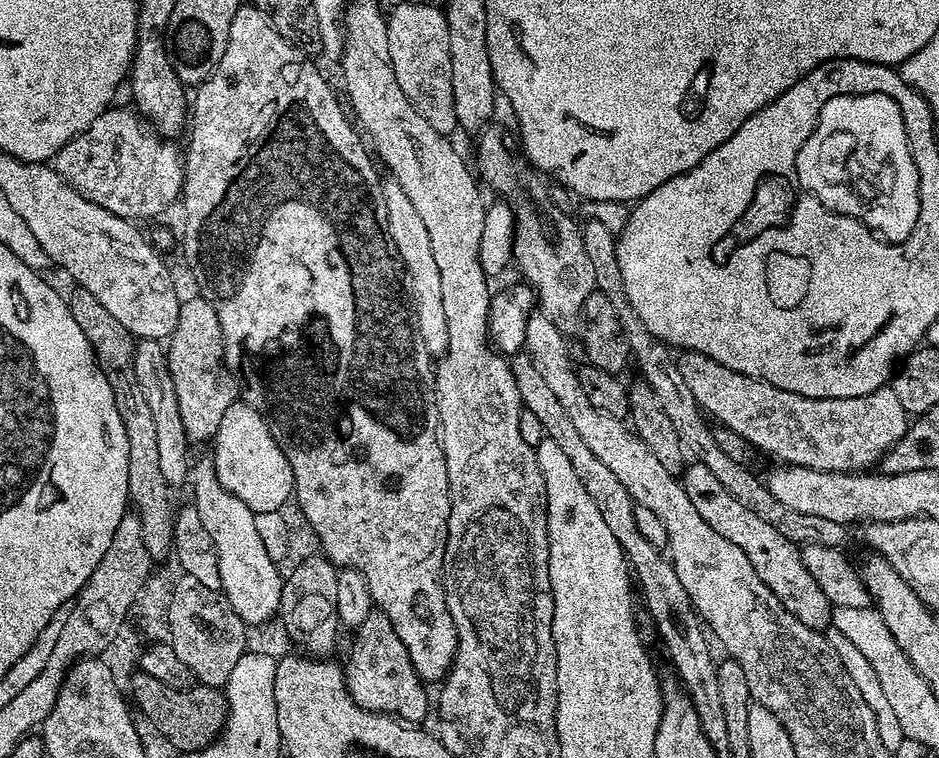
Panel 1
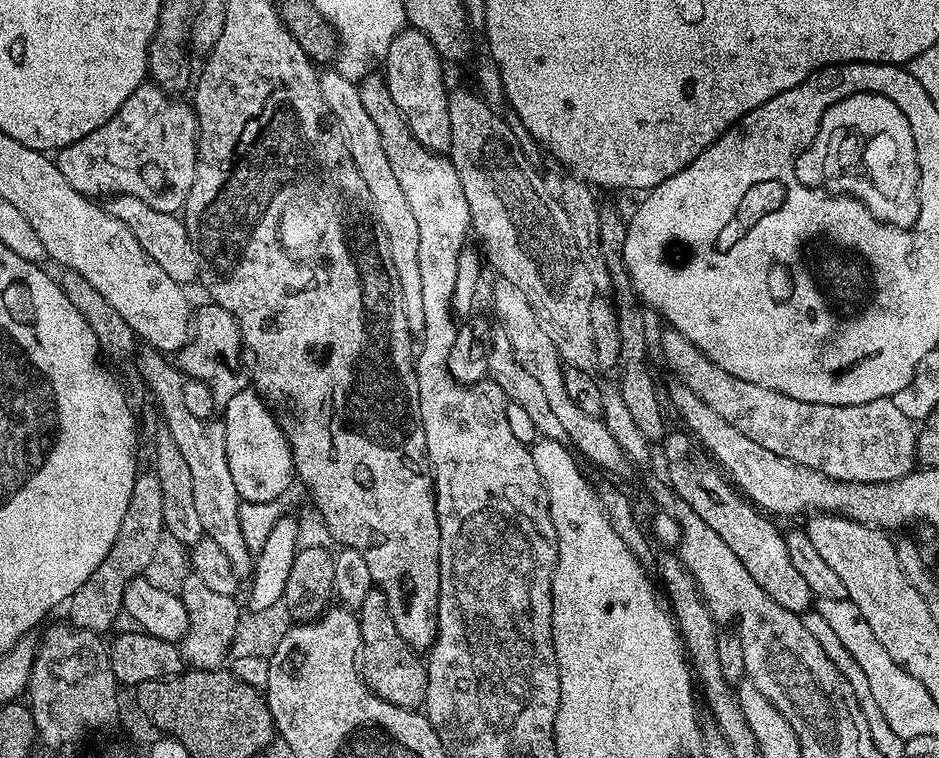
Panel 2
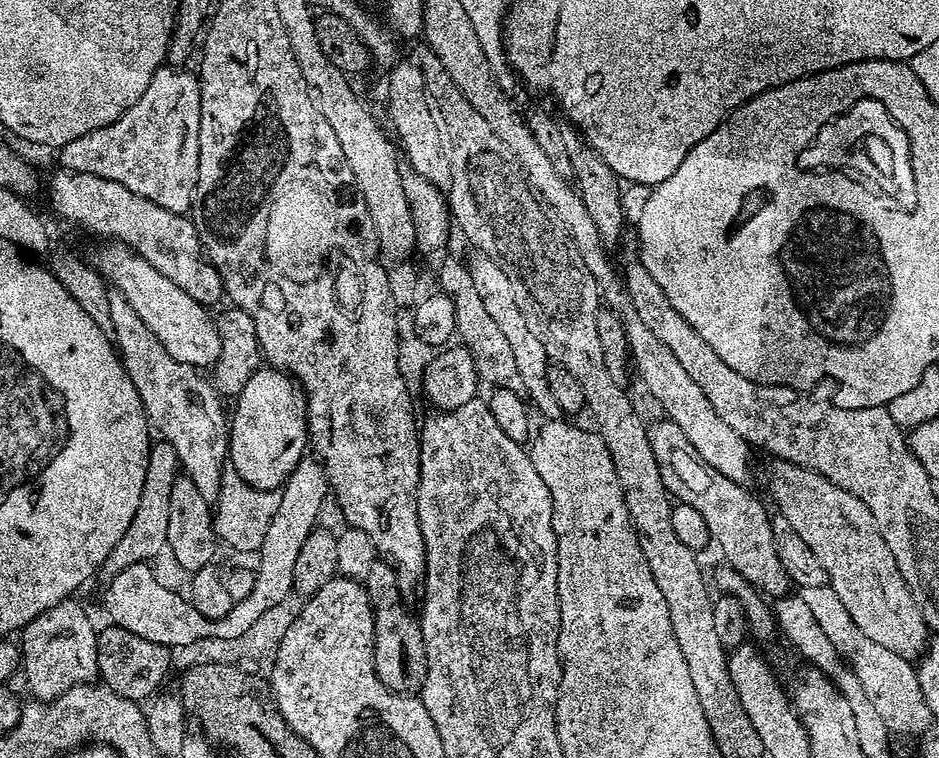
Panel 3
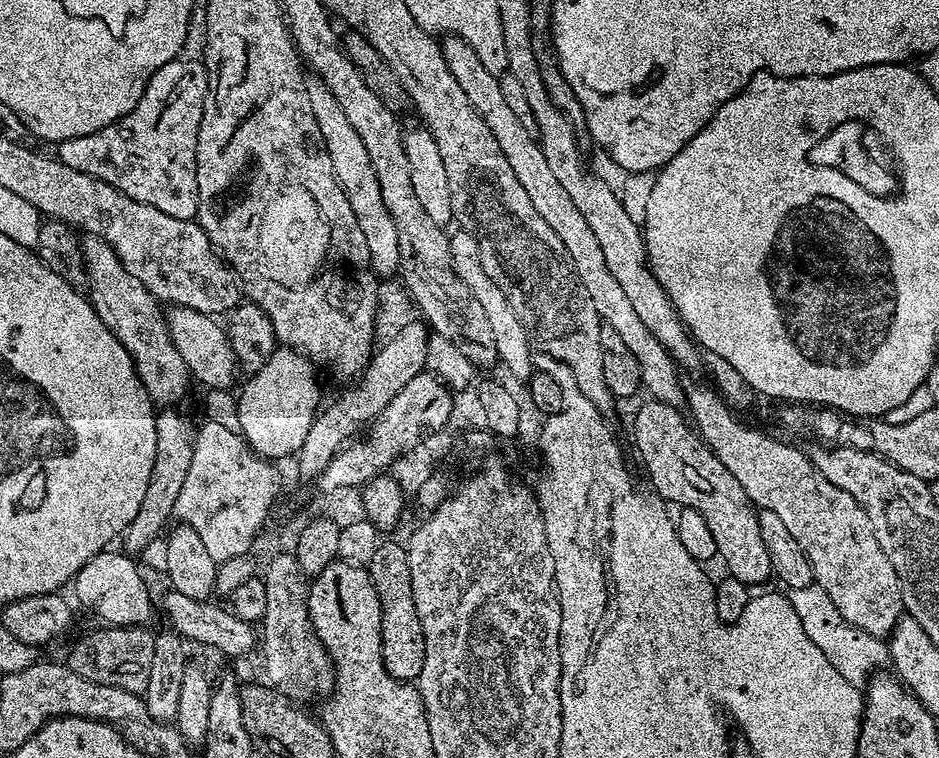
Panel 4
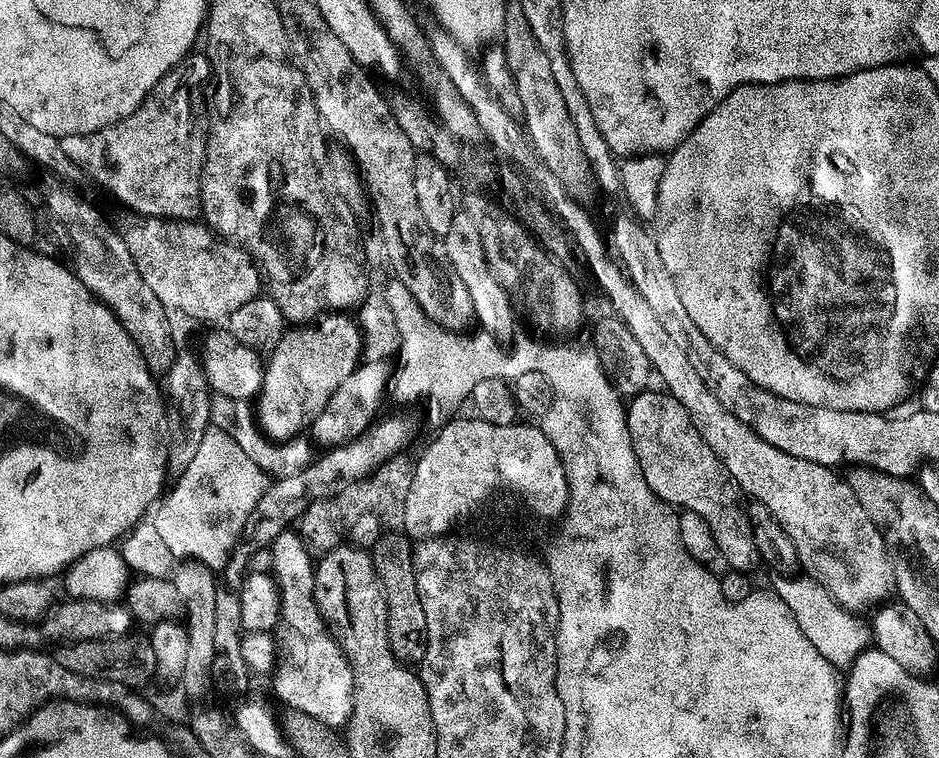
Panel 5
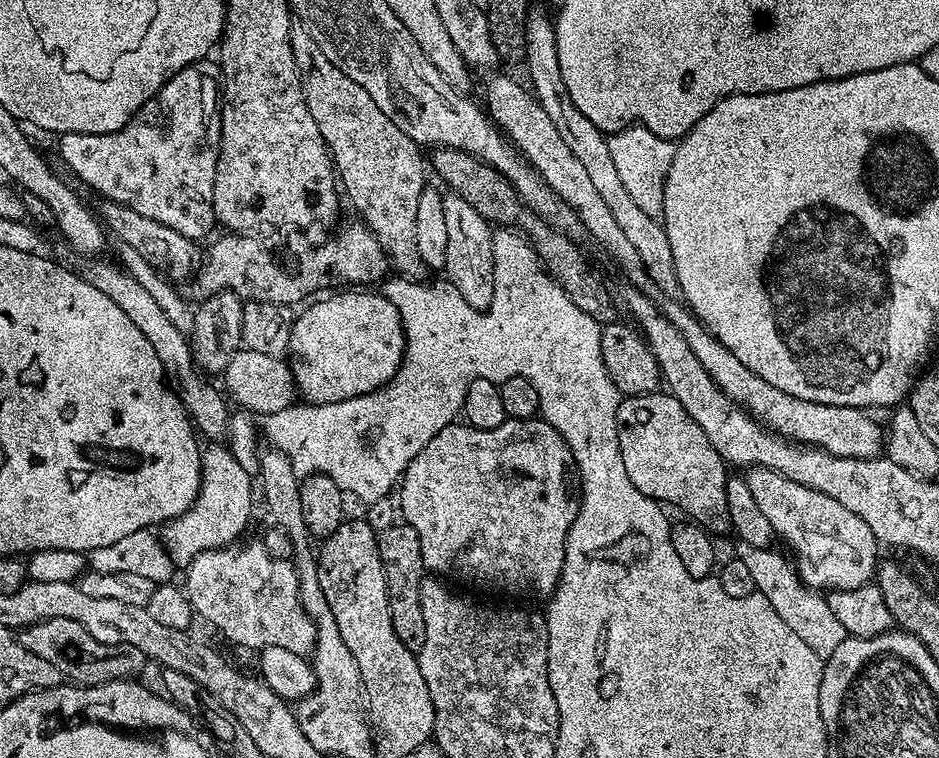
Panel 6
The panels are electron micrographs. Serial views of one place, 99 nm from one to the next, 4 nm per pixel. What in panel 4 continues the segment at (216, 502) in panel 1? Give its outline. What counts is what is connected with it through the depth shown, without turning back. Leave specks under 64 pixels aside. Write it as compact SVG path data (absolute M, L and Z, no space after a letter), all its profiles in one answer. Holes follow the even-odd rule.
M85 235L82 240L84 249L84 269L88 286L86 295L92 301L92 309L102 318L102 322L126 346L136 367L142 386L146 386L148 397L160 406L172 406L188 392L190 373L182 354L174 346L168 333L165 313L156 297L150 295L146 286L122 266L118 254L102 238ZM160 308L161 312L160 312Z

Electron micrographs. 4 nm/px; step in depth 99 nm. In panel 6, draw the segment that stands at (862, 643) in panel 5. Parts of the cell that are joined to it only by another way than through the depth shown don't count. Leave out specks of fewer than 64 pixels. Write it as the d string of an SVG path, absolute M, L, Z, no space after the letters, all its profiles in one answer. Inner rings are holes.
M741 539L735 543L735 559L746 566L746 571L754 577L756 591L764 595L774 610L778 610L778 618L782 618L782 622L786 622L786 626L790 626L790 630L794 630L794 634L798 634L798 638L802 638L802 642L806 642L814 654L821 658L834 654L836 647L846 639L846 633L842 622L838 622L838 618L834 618L834 613L830 611L827 599L817 589L809 588L801 580L793 561L787 555L784 557L782 553L775 552L775 547L755 548L750 546L750 542Z

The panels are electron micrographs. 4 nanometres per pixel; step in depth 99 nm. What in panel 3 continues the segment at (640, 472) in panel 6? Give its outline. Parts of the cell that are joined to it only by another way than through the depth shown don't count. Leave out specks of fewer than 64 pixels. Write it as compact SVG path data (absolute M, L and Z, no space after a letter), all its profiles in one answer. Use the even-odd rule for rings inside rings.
M659 418L647 425L650 450L654 450L654 462L662 474L664 489L669 497L681 504L689 504L702 514L711 536L711 543L720 547L725 556L727 567L733 568L751 588L768 598L779 598L789 595L793 583L786 574L778 558L772 534L772 516L764 509L764 504L749 489L738 482L730 482L726 474L718 474L686 442L686 434L674 426L667 418Z

